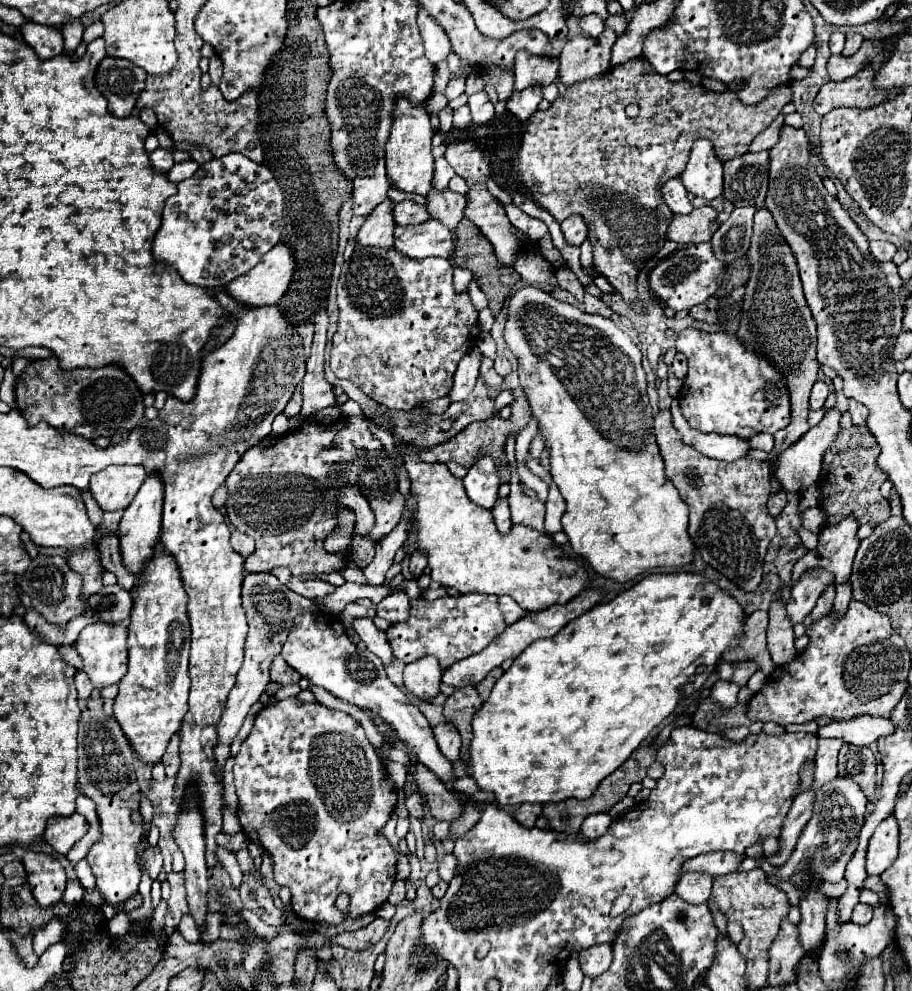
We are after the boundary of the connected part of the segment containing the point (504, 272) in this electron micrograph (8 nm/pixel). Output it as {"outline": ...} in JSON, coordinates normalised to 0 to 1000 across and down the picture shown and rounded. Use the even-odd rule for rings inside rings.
{"outline":[[[508,220],[501,228],[501,248],[499,248],[499,256],[497,256],[497,262],[503,270],[512,270],[519,274],[519,281],[523,283],[525,291],[532,295],[534,303],[536,303],[536,311],[541,315],[541,319],[545,319],[552,311],[552,305],[554,301],[558,299],[558,295],[563,293],[563,289],[567,287],[567,283],[571,283],[571,279],[563,272],[563,270],[556,270],[552,268],[545,260],[543,260],[543,254],[541,254],[541,248],[536,246],[536,242],[525,234],[525,230]]]}

